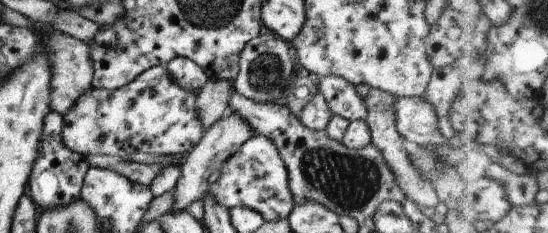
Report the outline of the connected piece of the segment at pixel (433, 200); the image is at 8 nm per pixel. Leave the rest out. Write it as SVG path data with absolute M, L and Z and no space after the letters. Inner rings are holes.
M378 88L370 89L370 92L364 98L366 101L366 107L368 107L368 115L365 122L368 124L371 133L371 143L374 147L378 147L384 155L384 161L386 165L390 167L398 187L404 191L404 195L408 196L416 203L416 205L423 211L435 210L441 207L436 191L432 187L432 183L428 179L424 179L424 175L412 165L410 161L410 154L404 148L404 137L398 133L397 123L394 113L394 103L396 103L396 97L387 91L382 91Z

